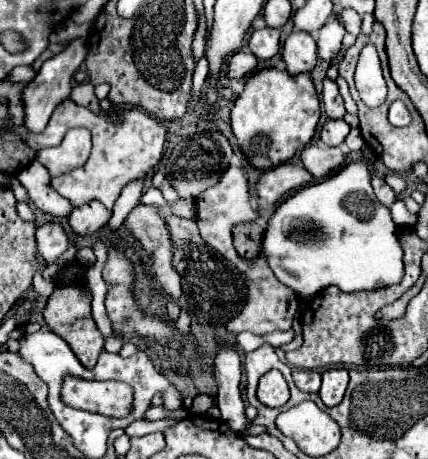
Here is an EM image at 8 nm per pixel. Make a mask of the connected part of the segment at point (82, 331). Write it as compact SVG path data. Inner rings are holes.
M58 285L54 289L54 293L50 295L46 309L42 311L44 321L50 327L50 331L60 335L62 339L66 339L66 343L70 345L70 349L74 351L74 355L86 369L92 369L96 365L98 355L104 349L104 337L98 331L98 327L90 315L90 301L92 301L92 297L90 297L88 289L76 287L76 285Z

